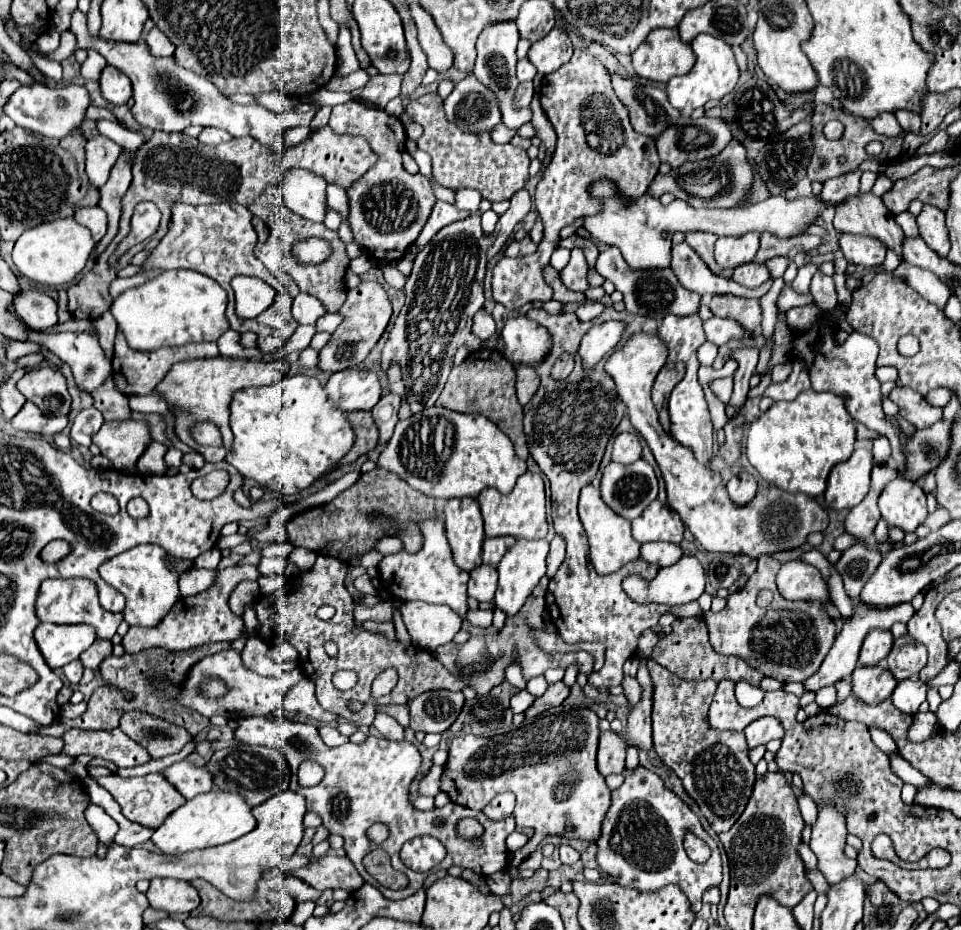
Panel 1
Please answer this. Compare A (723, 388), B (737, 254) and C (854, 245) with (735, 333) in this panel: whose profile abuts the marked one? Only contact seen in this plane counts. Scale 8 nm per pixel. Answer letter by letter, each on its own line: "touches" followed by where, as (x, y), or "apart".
A: apart
B: apart
C: apart

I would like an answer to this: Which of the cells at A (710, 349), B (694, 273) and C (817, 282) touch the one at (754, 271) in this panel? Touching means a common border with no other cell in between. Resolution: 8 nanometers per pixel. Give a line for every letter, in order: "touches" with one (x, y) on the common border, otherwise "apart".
A: apart
B: touches (748, 287)
C: apart

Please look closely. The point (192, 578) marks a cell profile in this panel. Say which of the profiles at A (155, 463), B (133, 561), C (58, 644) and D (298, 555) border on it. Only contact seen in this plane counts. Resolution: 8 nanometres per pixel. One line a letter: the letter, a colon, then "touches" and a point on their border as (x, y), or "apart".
A: apart
B: touches (177, 581)
C: apart
D: apart

